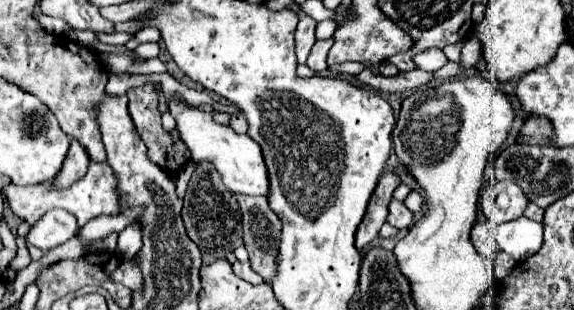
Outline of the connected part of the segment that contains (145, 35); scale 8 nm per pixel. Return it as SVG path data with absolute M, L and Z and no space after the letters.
M147 27L147 29L135 33L135 37L133 37L129 43L125 43L125 47L127 47L127 49L133 49L133 47L139 45L141 41L159 41L159 31L153 29L153 27Z

